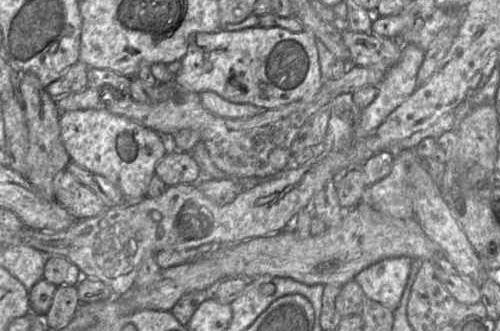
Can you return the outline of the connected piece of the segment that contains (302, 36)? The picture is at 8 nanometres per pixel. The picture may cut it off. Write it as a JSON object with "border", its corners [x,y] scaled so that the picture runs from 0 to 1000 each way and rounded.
{"border":[[[524,79],[382,106],[376,151],[346,239],[378,275],[430,278],[458,308],[504,314],[522,332],[622,293],[644,260],[632,115],[610,91],[584,97]]]}

